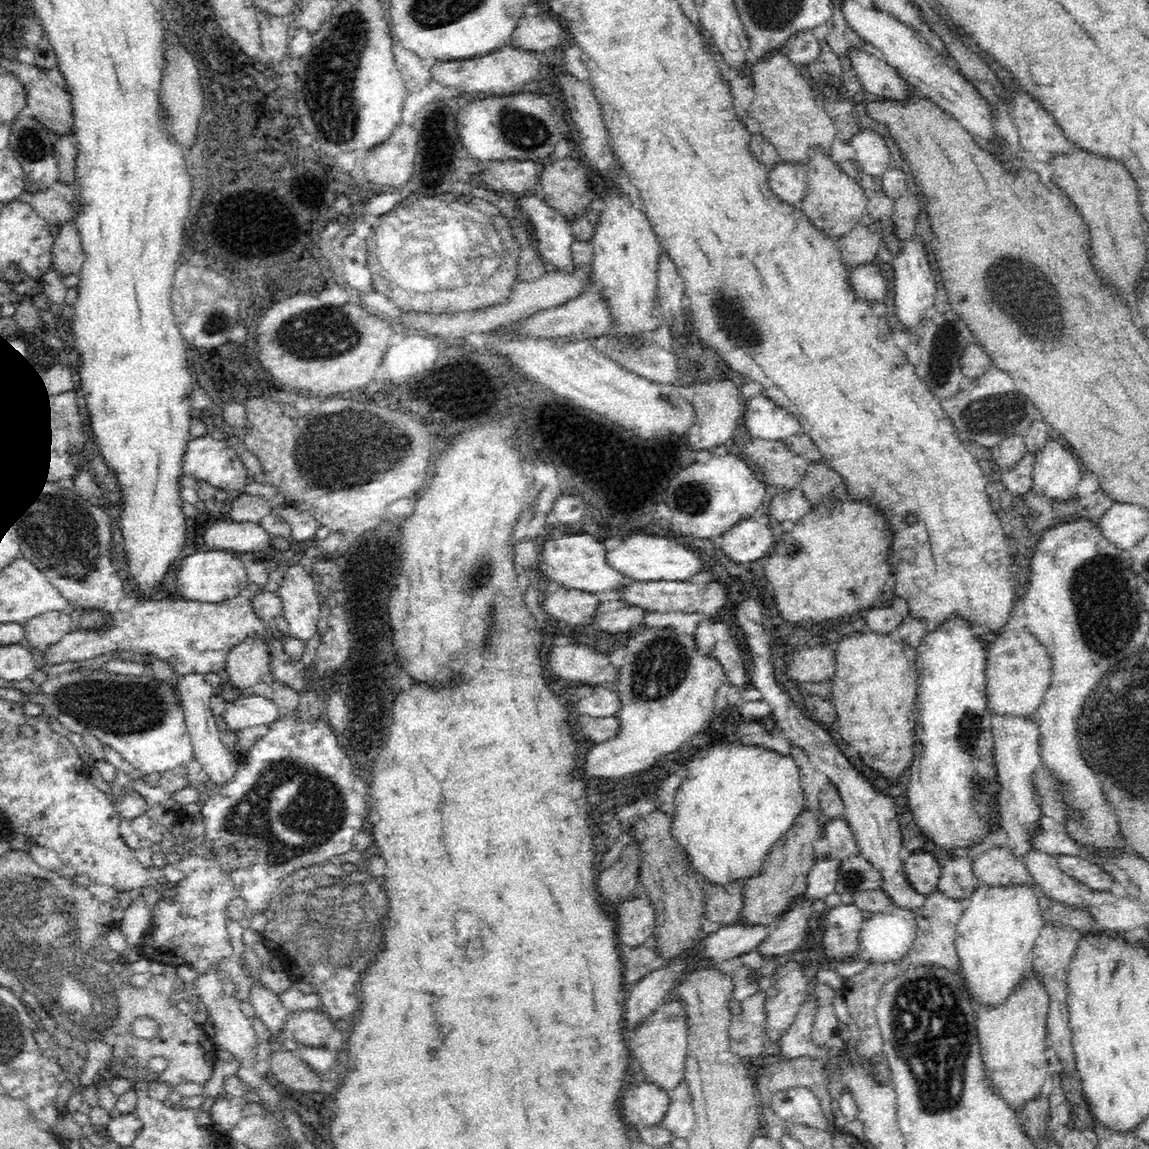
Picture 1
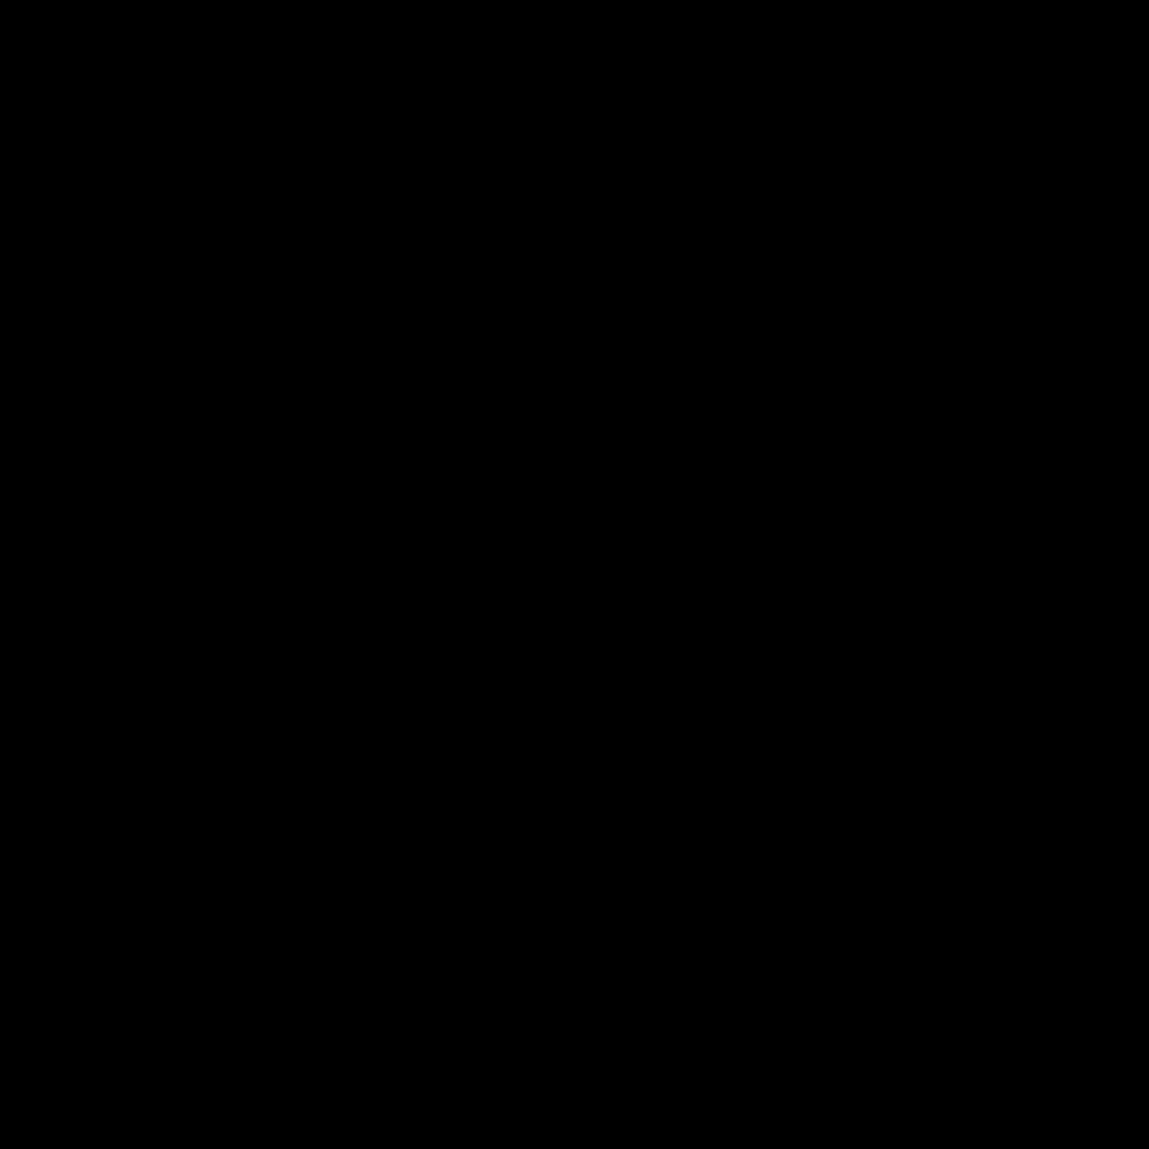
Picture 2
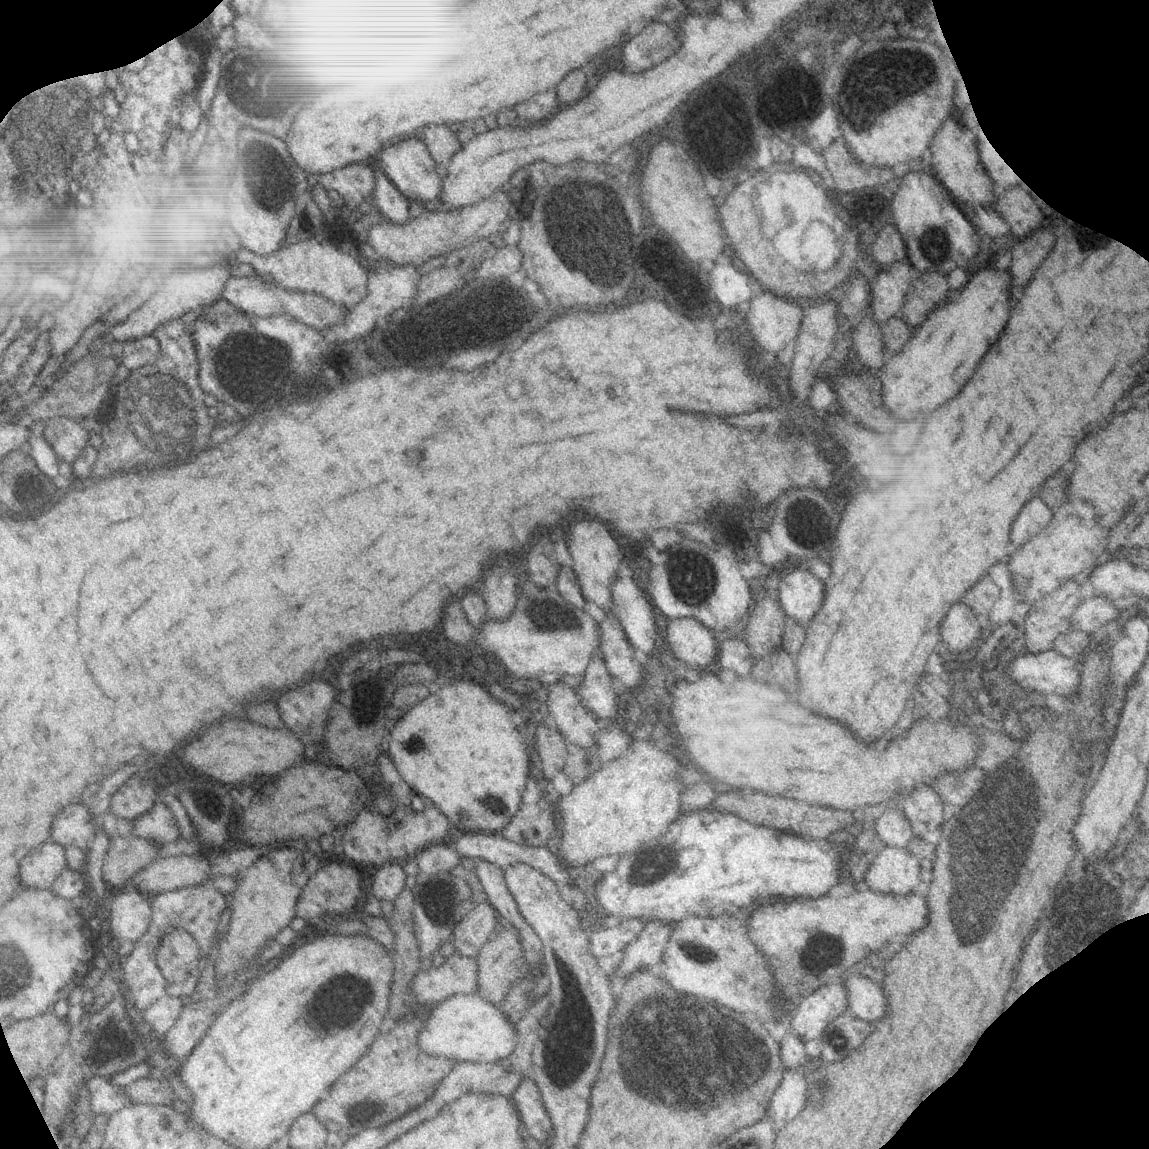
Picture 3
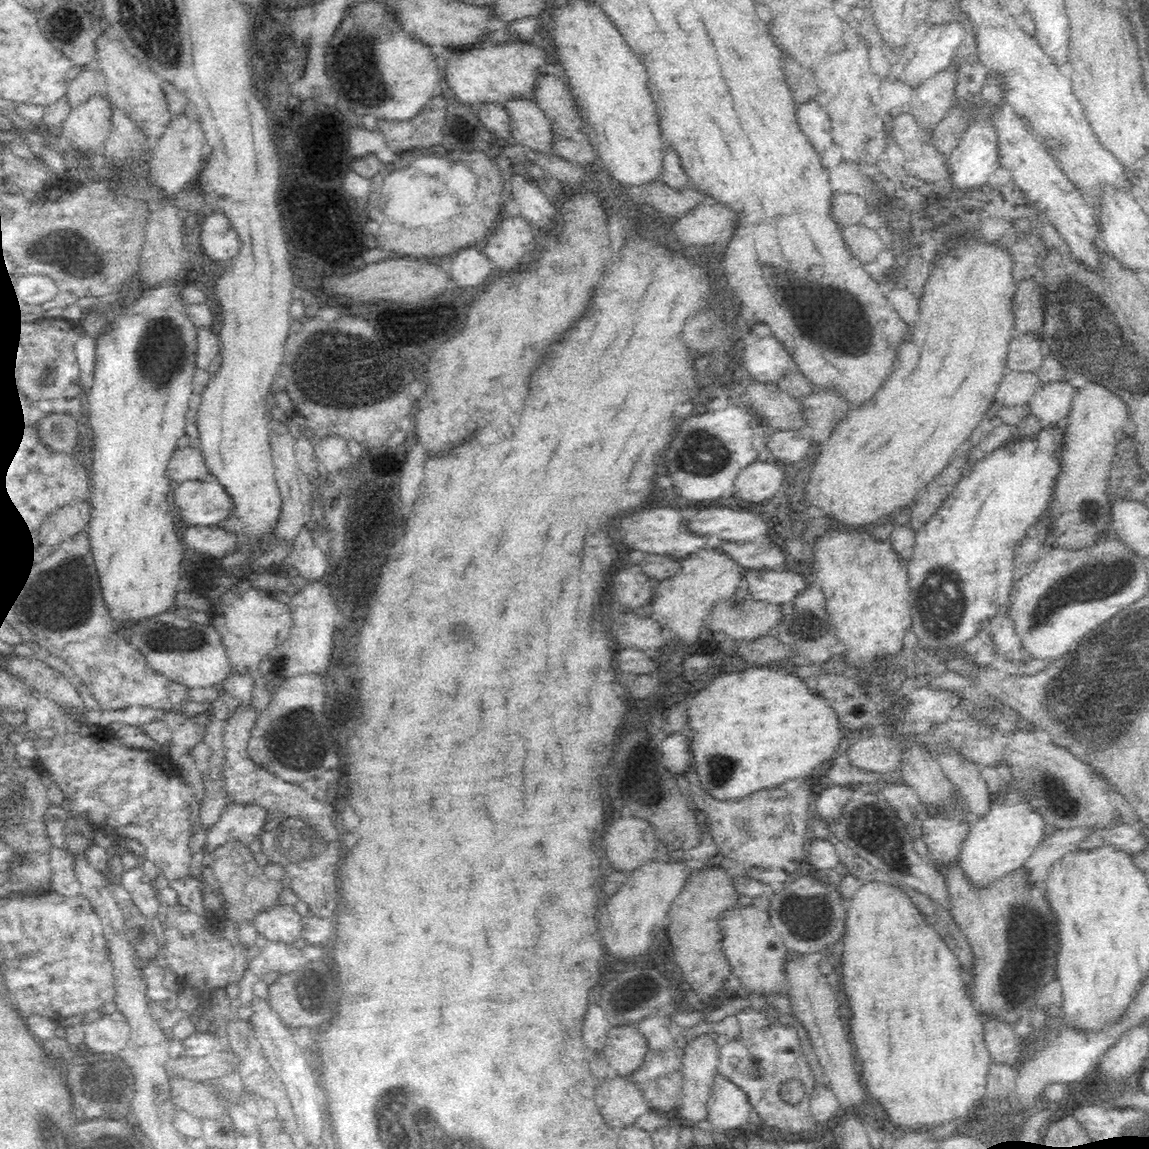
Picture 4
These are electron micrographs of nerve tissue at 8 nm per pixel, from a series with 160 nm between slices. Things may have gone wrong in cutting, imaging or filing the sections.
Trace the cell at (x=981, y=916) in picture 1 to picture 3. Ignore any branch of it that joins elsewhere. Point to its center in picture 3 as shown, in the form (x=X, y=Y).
(x=467, y=1028)

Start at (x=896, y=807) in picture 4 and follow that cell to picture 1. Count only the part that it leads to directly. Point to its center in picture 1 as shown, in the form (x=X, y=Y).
(x=923, y=869)

